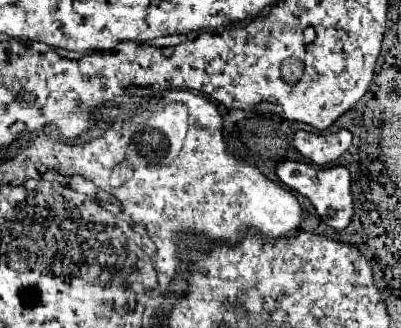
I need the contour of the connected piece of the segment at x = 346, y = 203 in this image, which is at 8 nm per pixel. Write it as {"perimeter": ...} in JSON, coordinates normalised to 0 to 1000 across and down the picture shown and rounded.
{"perimeter":[[[708,491],[688,509],[688,534],[713,570],[768,601],[813,686],[833,698],[858,698],[878,674],[883,619],[878,619],[878,588],[873,588],[873,521],[863,509],[838,503],[838,509],[803,515],[773,497],[753,497],[753,491]]]}

